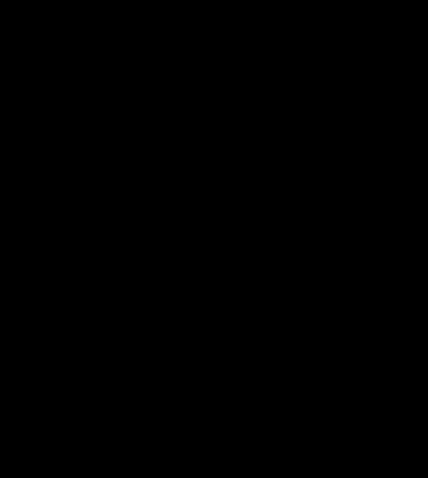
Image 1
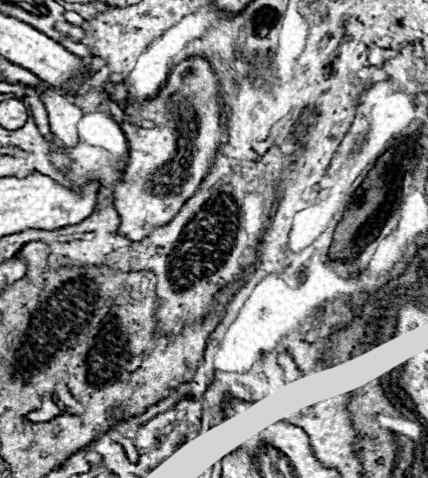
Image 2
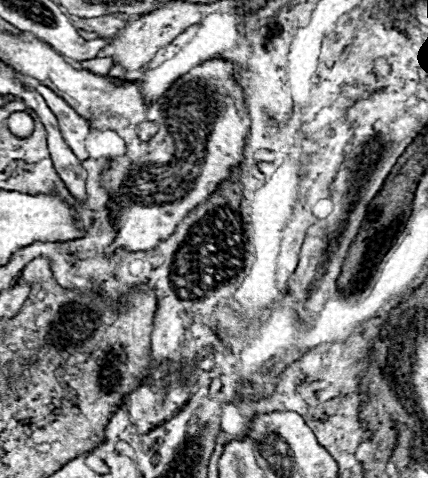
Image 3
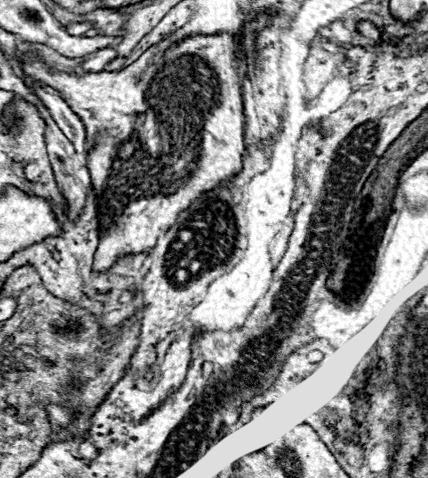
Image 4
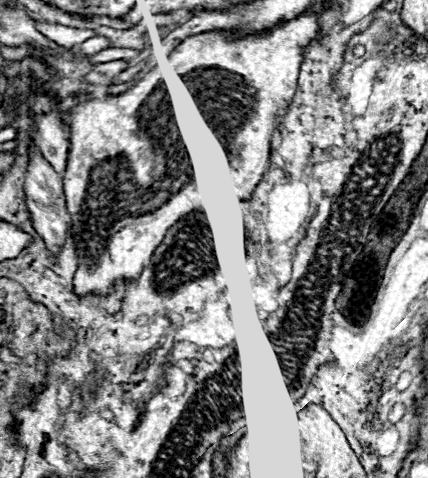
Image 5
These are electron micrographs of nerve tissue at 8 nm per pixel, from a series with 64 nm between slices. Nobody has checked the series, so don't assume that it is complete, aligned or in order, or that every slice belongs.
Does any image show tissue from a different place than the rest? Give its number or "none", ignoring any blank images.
none

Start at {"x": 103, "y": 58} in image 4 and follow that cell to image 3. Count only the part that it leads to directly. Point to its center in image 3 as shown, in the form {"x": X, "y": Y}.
{"x": 98, "y": 66}

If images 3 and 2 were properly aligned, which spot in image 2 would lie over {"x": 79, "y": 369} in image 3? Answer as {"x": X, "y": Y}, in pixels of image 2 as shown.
{"x": 72, "y": 359}

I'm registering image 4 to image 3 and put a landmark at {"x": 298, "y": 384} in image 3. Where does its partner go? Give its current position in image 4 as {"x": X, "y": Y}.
{"x": 287, "y": 373}

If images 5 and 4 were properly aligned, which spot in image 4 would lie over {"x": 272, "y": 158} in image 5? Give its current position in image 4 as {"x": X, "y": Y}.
{"x": 251, "y": 148}

